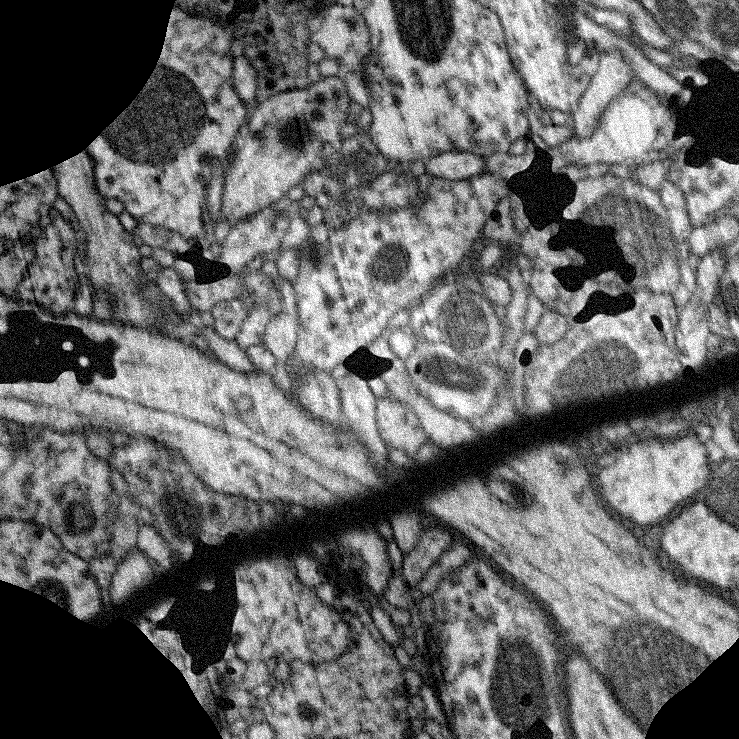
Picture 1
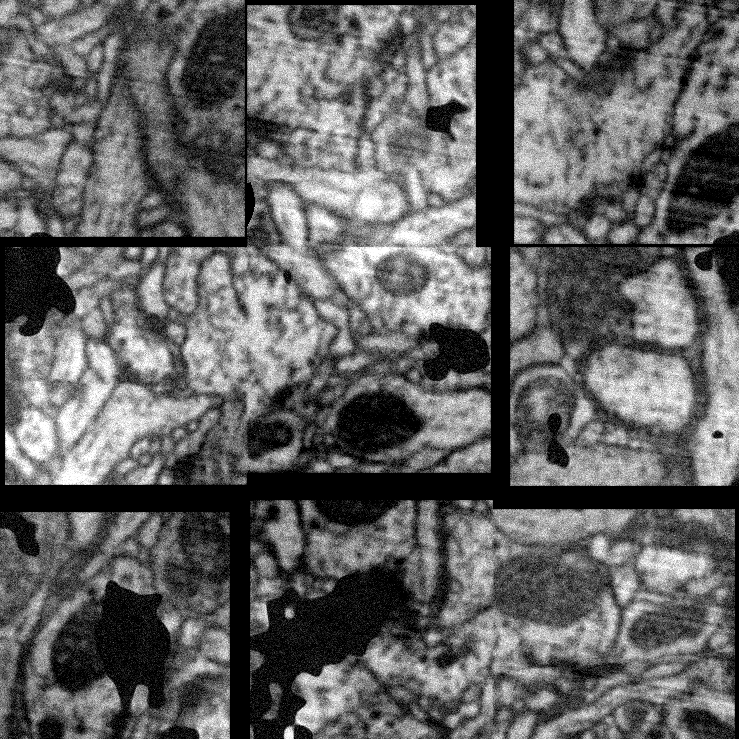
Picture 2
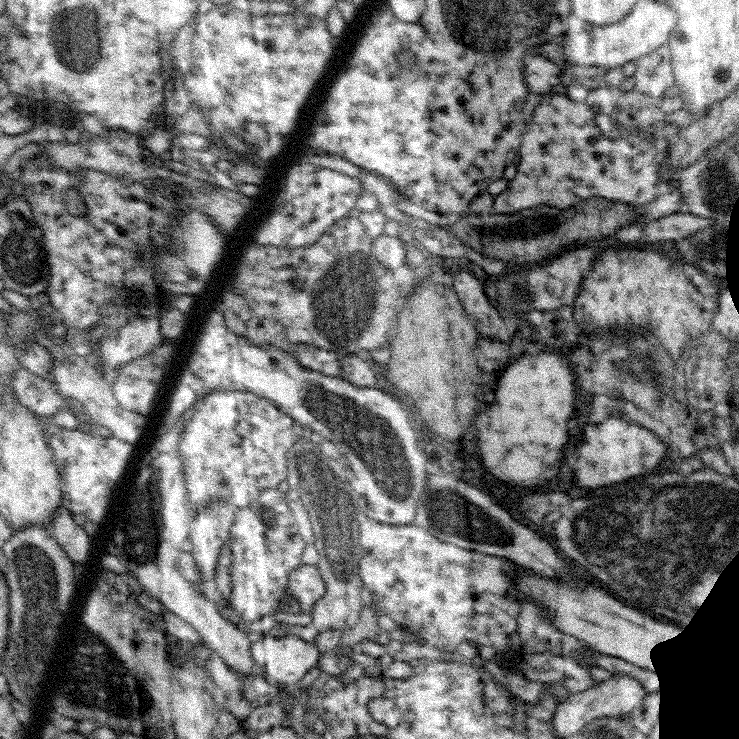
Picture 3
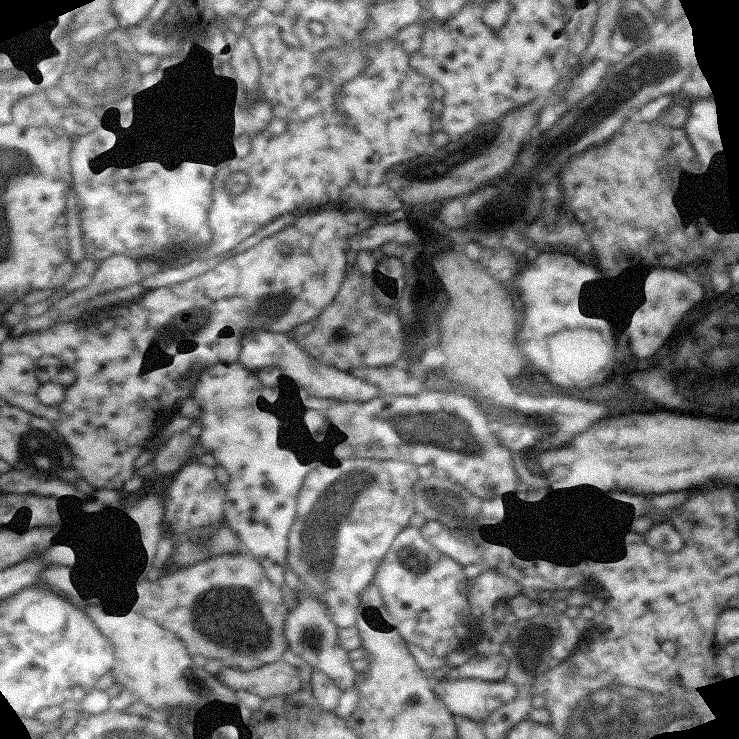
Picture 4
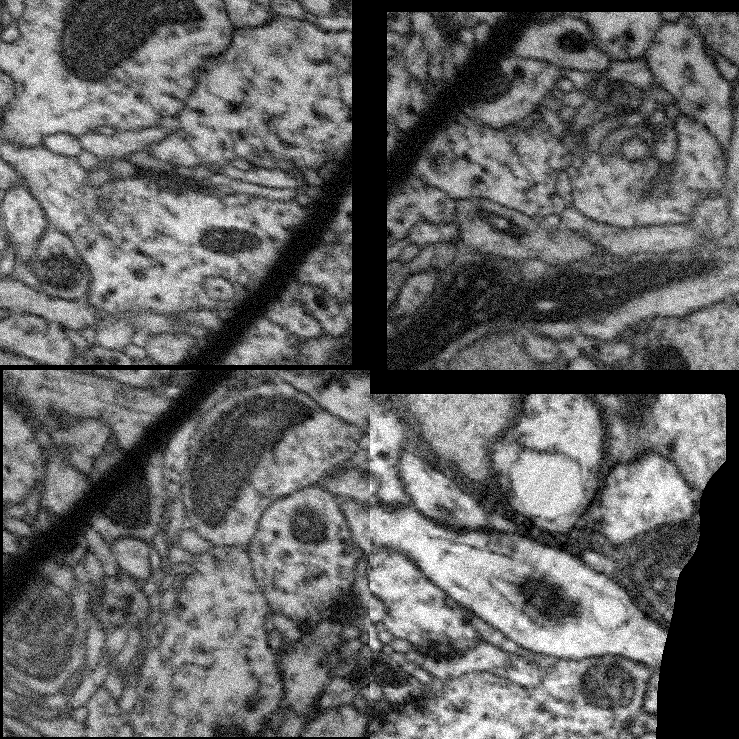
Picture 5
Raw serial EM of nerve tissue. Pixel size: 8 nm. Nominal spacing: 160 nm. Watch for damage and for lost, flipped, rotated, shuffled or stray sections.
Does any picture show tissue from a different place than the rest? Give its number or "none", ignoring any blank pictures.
none

